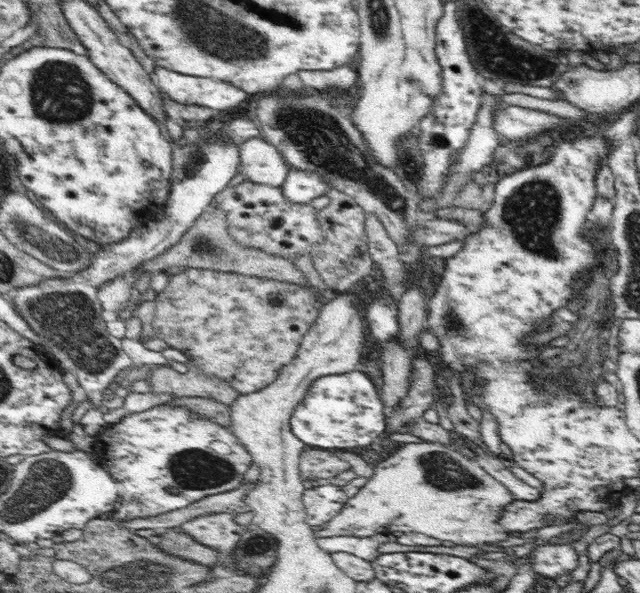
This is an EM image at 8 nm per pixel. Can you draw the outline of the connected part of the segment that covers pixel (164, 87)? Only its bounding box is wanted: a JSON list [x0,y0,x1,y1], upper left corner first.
[151,67,248,111]

